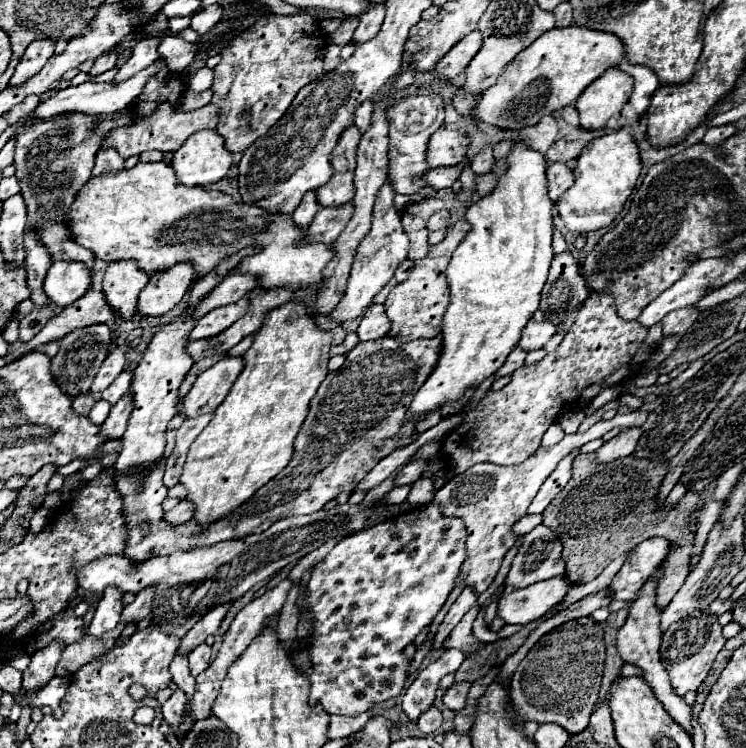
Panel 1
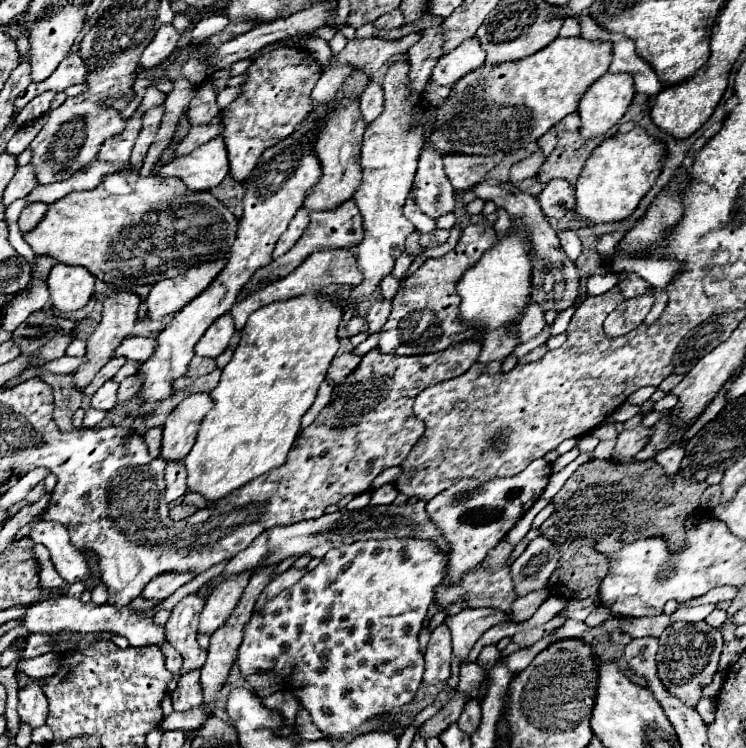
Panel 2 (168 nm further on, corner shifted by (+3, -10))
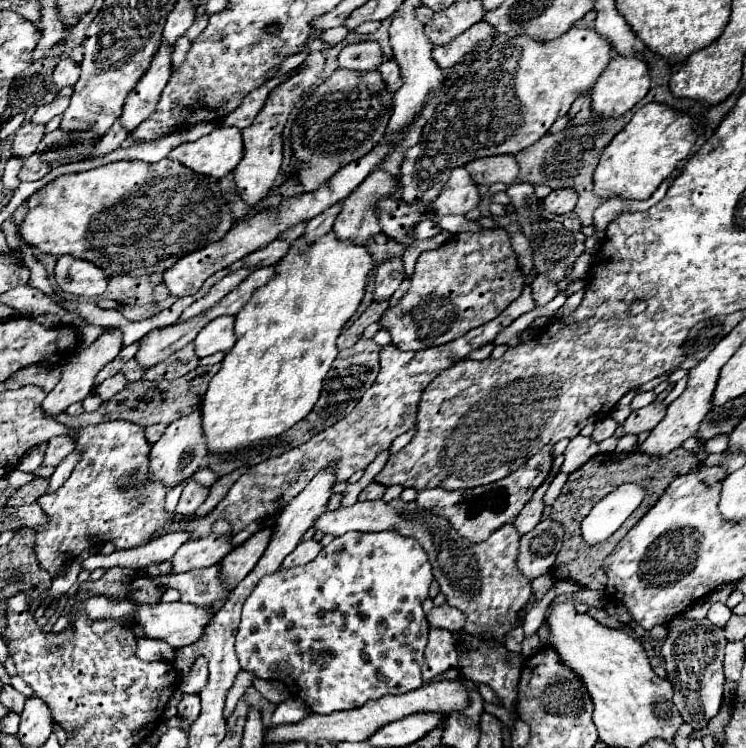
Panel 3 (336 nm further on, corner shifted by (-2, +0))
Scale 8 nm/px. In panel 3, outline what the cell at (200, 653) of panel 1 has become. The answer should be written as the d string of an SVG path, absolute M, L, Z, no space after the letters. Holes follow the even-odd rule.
M183 696L183 700L177 706L177 716L187 720L187 724L181 728L183 732L189 732L189 728L193 726L193 722L197 720L197 714L201 712L201 704L199 704L199 696Z

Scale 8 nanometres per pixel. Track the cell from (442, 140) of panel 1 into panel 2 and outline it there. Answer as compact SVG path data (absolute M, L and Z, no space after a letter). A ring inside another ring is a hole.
M442 154L444 172L458 192L468 190L476 182L486 178L486 172L496 164L492 156L470 156L470 154Z

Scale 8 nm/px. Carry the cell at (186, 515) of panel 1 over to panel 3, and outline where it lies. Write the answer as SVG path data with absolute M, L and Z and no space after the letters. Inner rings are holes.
M189 478L189 480L185 482L185 488L183 488L183 494L181 494L181 500L179 500L179 504L177 504L177 512L187 514L187 512L197 510L197 508L205 502L207 496L209 496L209 488L201 486L201 484L195 482L193 478Z

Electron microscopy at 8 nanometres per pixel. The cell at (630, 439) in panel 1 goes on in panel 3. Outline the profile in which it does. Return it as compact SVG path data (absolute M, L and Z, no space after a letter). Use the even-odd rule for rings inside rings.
M653 402L641 410L631 412L631 416L623 424L623 430L625 434L641 434L653 430L663 416L665 416L665 406L661 402Z

